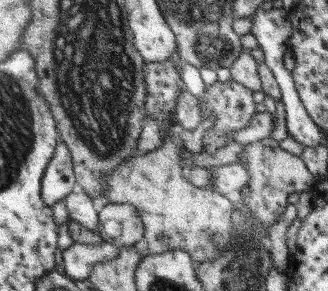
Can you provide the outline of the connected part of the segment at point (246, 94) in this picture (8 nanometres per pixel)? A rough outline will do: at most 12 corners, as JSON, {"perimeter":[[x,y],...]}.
{"perimeter":[[234,79],[216,81],[198,99],[203,118],[201,152],[231,143],[256,115],[253,89]]}

